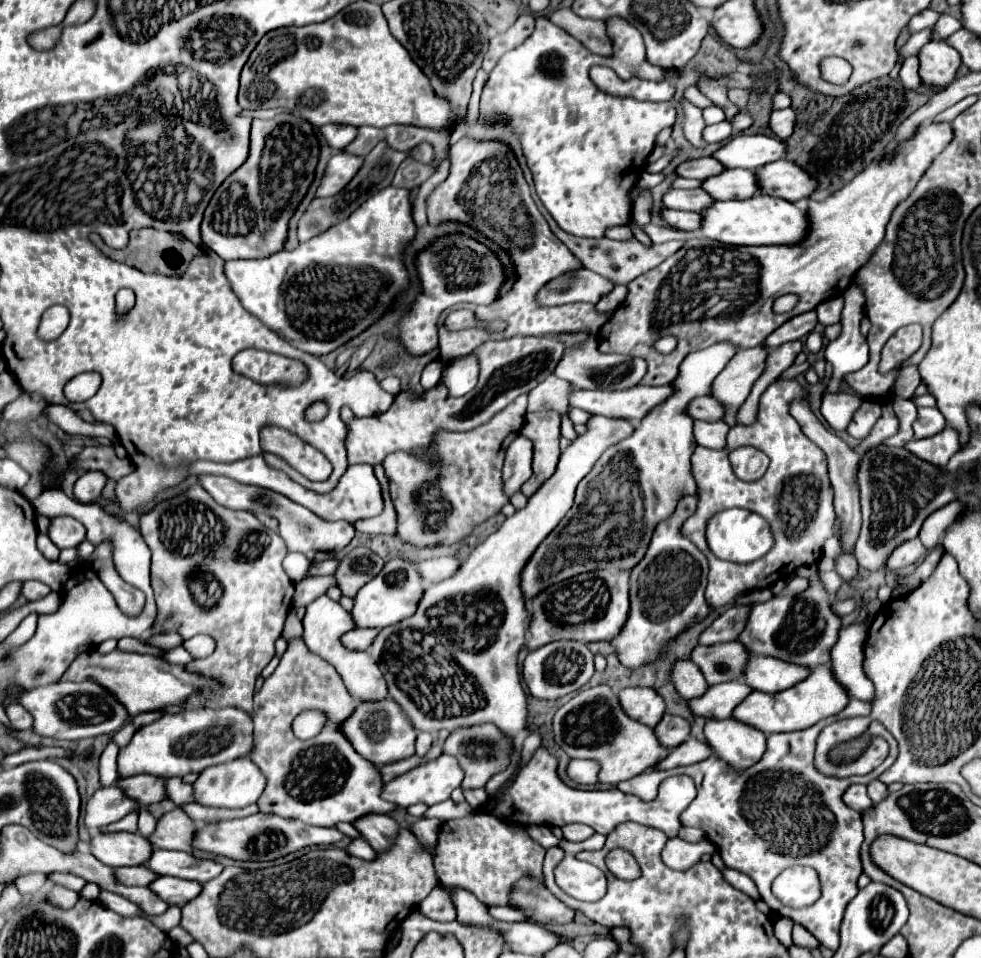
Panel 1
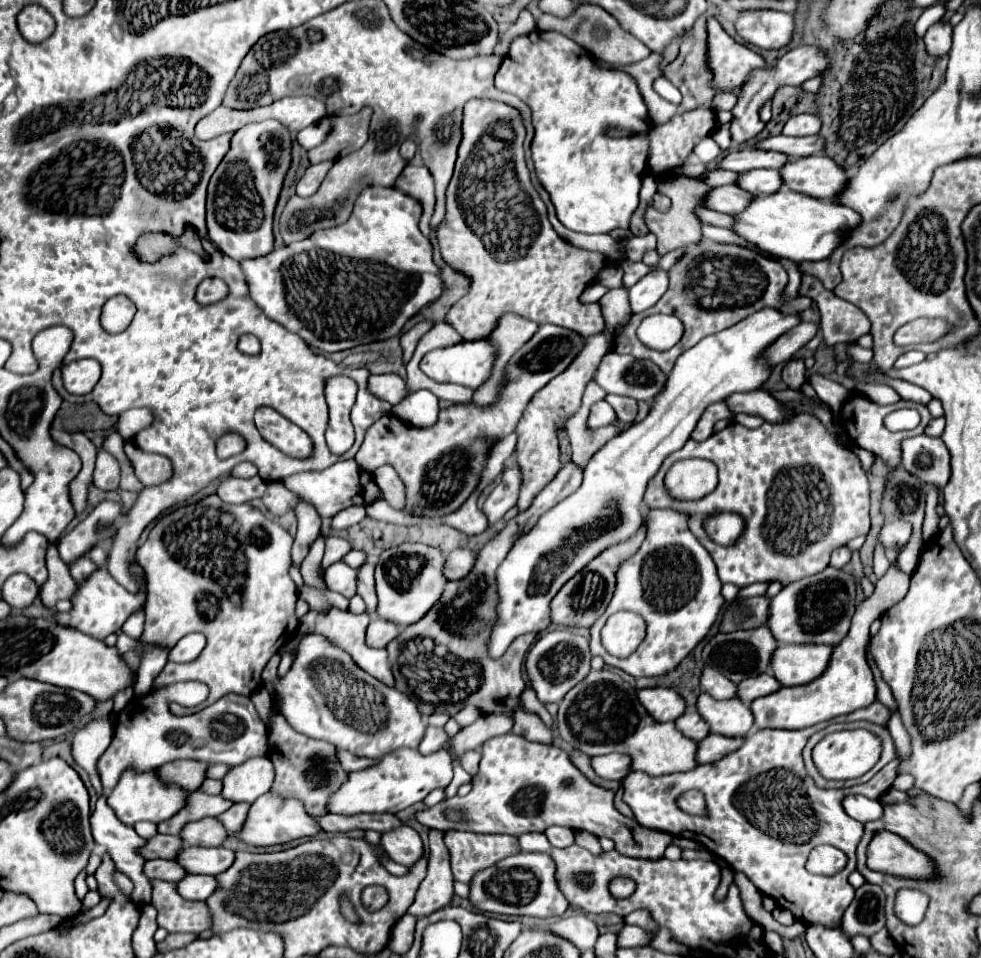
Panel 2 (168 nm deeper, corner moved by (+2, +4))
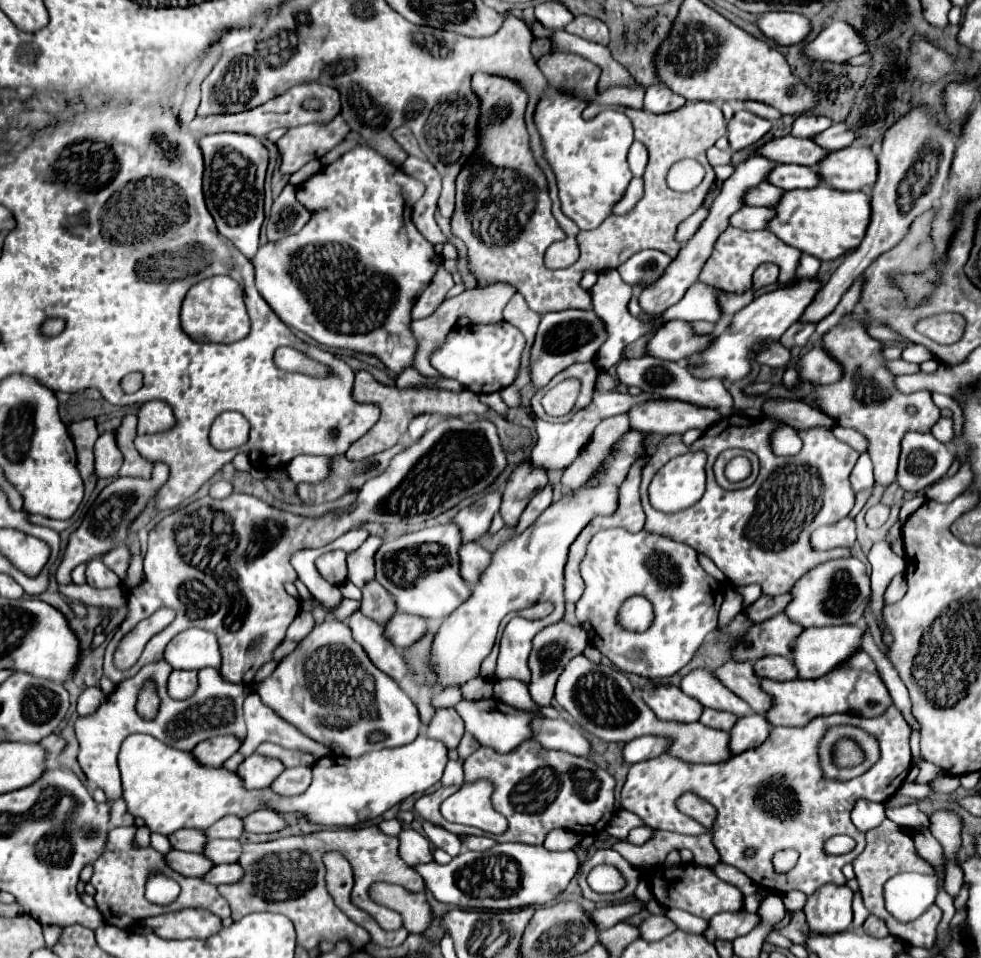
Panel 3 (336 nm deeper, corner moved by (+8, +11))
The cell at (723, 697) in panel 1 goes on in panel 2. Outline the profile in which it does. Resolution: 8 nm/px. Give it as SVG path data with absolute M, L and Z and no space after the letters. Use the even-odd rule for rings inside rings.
M761 674L761 676L751 676L749 680L743 680L739 684L739 700L745 700L745 702L751 702L759 696L767 696L767 694L773 694L781 688L781 682L773 676L773 674Z

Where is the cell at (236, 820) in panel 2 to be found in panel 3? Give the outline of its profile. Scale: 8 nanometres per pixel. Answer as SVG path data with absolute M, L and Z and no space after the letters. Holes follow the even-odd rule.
M253 811L241 817L241 821L245 825L245 831L251 831L251 833L273 833L285 827L285 821L277 817L273 811Z

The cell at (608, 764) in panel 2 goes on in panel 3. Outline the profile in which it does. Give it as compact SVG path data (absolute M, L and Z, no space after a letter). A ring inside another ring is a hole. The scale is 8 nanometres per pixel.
M639 737L639 739L633 739L629 743L625 743L625 747L621 749L621 759L623 763L639 763L639 761L645 761L645 759L653 759L653 757L659 757L667 747L667 741L665 739L659 739L659 737Z

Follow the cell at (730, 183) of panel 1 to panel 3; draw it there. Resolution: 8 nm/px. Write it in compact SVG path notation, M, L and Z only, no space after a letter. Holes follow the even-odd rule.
M775 165L769 175L767 183L779 187L779 189L811 189L819 185L819 175L813 167L803 167L803 165Z

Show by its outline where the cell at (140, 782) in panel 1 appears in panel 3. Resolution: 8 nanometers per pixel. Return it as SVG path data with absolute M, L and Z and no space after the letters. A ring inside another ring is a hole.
M213 737L211 741L201 741L191 755L199 761L199 765L205 767L221 767L225 759L229 759L237 749L239 749L239 741L235 741L235 737Z

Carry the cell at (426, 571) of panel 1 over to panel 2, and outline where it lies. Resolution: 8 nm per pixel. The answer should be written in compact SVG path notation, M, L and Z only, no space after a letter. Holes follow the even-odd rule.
M457 548L457 550L449 552L447 564L445 564L445 576L449 580L465 578L471 572L471 568L473 568L473 560L475 560L475 552L473 550Z

